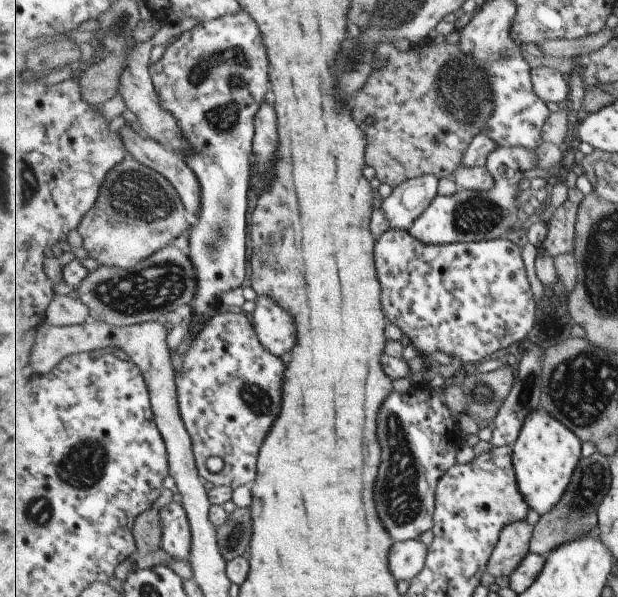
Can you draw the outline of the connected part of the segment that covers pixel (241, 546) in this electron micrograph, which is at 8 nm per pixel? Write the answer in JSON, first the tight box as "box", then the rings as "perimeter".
{"box":[218,507,253,562],"perimeter":[[[236,507],[228,522],[218,528],[221,553],[227,562],[245,555],[250,549],[253,537],[253,518],[251,508]]]}

